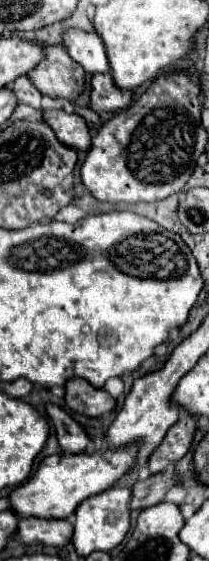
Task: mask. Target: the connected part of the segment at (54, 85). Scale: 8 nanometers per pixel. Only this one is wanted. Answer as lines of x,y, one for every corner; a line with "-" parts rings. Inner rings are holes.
48,45
46,59
34,67
28,77
42,95
76,99
84,91
84,69
74,63
64,47

